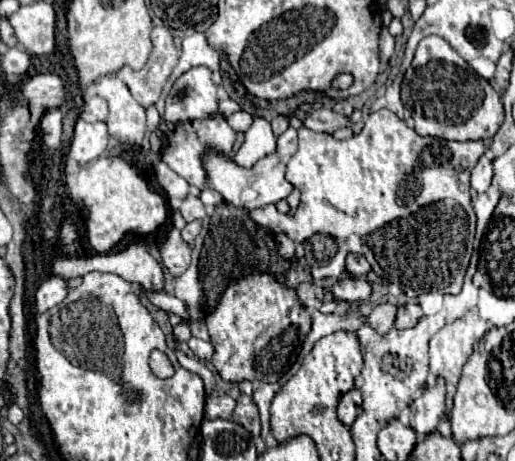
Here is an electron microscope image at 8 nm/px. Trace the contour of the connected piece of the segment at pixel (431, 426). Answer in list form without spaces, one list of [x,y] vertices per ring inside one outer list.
[[[436,380],[434,388],[426,388],[418,400],[410,404],[410,428],[418,436],[428,436],[436,432],[444,416],[444,380]]]

